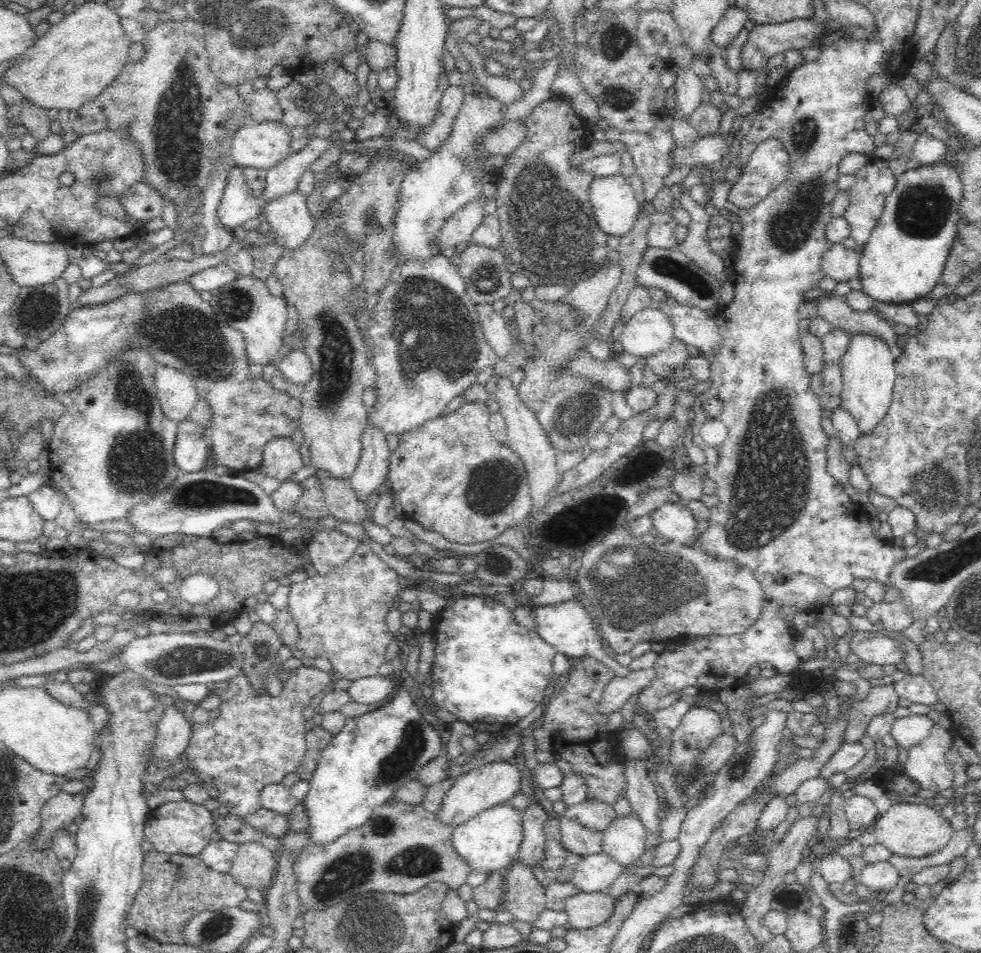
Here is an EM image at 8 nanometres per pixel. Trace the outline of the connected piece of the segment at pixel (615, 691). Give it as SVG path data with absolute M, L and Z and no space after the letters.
M654 667L628 672L626 675L616 675L608 682L600 700L600 713L611 715L614 712L621 712L626 702L633 694L648 687L650 681L655 679Z

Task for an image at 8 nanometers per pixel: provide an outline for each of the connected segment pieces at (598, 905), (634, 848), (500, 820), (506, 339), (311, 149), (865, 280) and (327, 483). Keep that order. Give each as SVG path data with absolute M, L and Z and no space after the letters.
M606 892L576 893L566 900L564 911L576 930L594 928L612 916L615 901Z
M634 812L622 818L616 817L610 822L610 826L603 831L603 852L624 868L639 860L645 850L645 845L646 828Z
M507 801L500 802L492 808L487 808L454 828L452 843L455 852L470 866L471 870L481 870L492 874L503 872L516 861L523 842L522 813L518 812Z
M476 304L476 312L488 345L496 353L499 362L503 362L511 349L514 348L512 337L506 327L507 320L503 316L496 314L490 304Z
M312 136L301 151L293 152L280 164L267 170L265 187L260 196L263 204L268 205L272 200L278 200L280 196L297 190L302 175L309 172L310 164L330 148L330 142L327 138Z
M954 163L924 165L898 176L884 213L861 251L861 292L884 304L912 305L916 299L926 299L941 280L956 240L962 197L961 175Z
M332 477L320 481L328 512L336 520L361 524L362 520L371 518L370 510L358 501L349 481L336 480Z

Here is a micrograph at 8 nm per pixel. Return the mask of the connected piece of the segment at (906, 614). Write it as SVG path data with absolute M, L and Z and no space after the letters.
M900 598L890 603L883 601L874 603L867 608L865 617L870 623L882 625L884 629L892 632L901 632L913 623L910 611L904 607Z

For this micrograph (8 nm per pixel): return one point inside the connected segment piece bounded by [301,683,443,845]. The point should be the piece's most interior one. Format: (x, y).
(376, 753)

